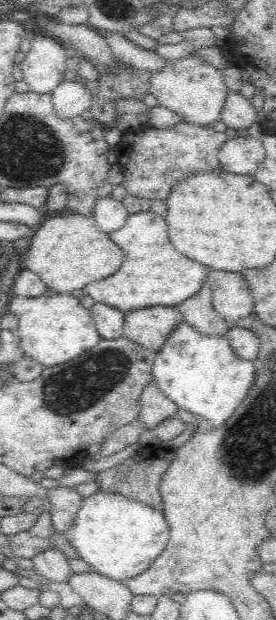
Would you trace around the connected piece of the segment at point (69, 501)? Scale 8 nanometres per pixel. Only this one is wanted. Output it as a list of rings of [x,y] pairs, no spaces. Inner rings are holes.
[[[59,486],[49,489],[48,497],[47,510],[51,513],[53,530],[66,535],[86,497],[80,496],[72,488]]]

